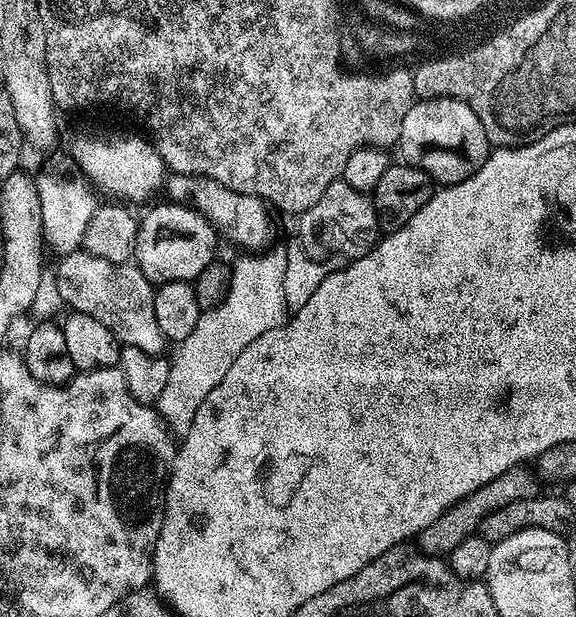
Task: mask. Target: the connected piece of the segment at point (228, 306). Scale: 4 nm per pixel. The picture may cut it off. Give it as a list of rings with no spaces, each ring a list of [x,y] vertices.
[[[279,247],[275,253],[265,252],[263,255],[242,255],[238,262],[233,262],[230,275],[230,290],[226,298],[215,309],[207,309],[196,319],[196,327],[188,339],[177,342],[174,357],[169,358],[169,371],[164,391],[161,391],[156,408],[167,429],[175,438],[181,439],[188,435],[192,427],[192,419],[196,419],[196,411],[200,411],[200,403],[208,399],[208,391],[228,375],[228,367],[236,363],[236,355],[252,343],[264,331],[272,331],[272,327],[280,327],[286,322],[288,310],[284,299],[284,267],[286,266],[285,248]]]

